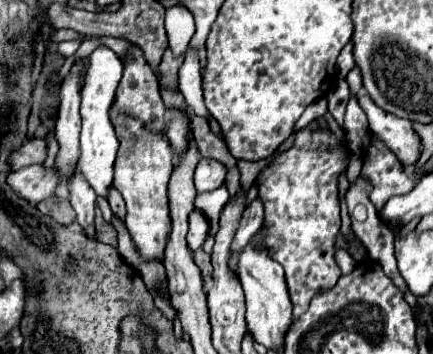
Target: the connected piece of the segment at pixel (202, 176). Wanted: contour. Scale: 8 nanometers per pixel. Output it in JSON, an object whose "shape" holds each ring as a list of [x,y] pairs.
{"shape":[[[201,159],[197,169],[195,169],[195,189],[197,193],[205,193],[205,191],[213,191],[217,187],[223,185],[227,175],[225,165],[221,165],[215,159]]]}

